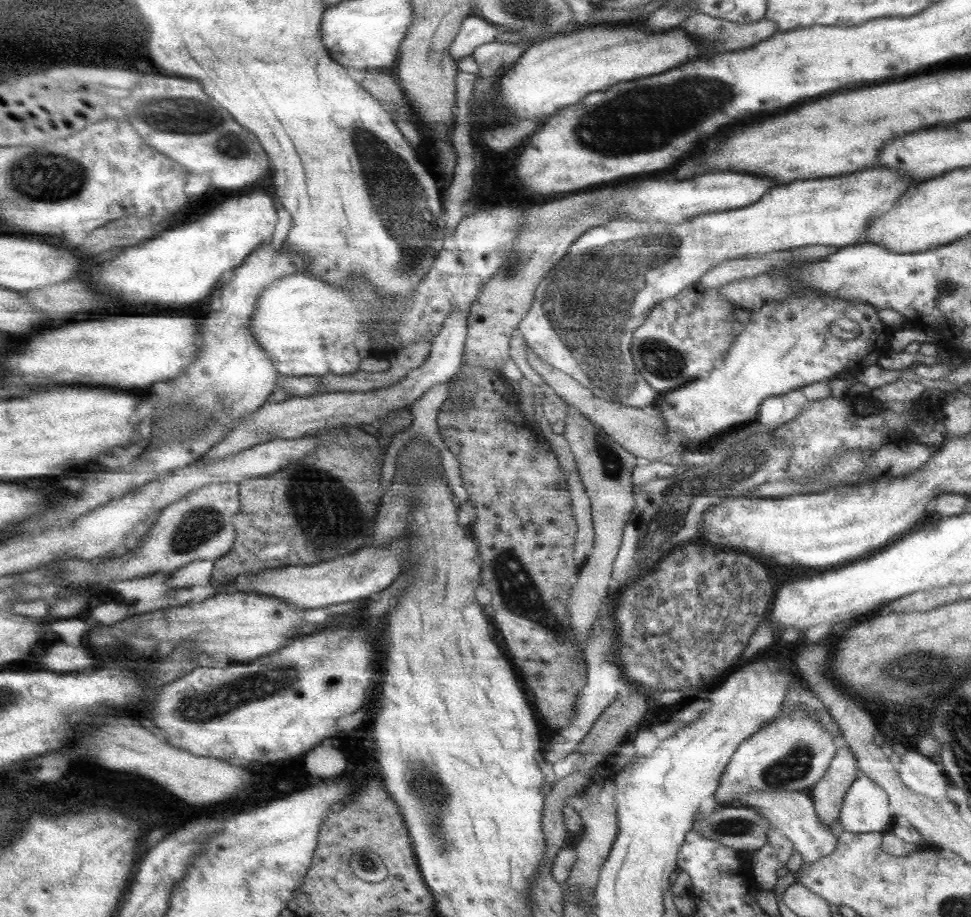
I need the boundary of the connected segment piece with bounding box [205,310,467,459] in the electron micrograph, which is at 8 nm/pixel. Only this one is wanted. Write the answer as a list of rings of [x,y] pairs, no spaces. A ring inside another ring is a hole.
[[[454,310],[443,321],[441,330],[432,338],[429,354],[419,368],[409,370],[396,383],[370,391],[335,391],[316,393],[308,397],[291,397],[275,401],[266,398],[265,404],[253,413],[238,418],[221,440],[213,445],[205,459],[220,459],[224,456],[249,448],[255,443],[268,441],[270,438],[294,439],[303,435],[313,435],[318,430],[336,426],[357,426],[373,423],[378,416],[384,416],[390,410],[396,410],[417,400],[431,385],[449,383],[461,368],[462,350],[466,337],[467,314]]]

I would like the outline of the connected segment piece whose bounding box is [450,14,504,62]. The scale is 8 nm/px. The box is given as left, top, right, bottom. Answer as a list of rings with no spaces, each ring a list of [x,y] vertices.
[[[479,15],[466,16],[452,41],[451,58],[457,62],[457,60],[471,55],[477,46],[495,41],[497,34],[503,31],[502,26],[490,23]]]

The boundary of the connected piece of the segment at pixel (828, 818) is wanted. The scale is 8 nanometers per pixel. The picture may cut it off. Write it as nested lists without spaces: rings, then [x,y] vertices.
[[[847,746],[835,751],[825,774],[807,791],[812,805],[825,827],[837,822],[843,797],[859,775],[854,754]]]

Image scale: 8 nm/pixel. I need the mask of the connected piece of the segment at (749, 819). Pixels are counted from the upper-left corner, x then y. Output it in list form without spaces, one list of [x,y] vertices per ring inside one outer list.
[[[719,805],[713,812],[694,819],[692,827],[703,838],[738,852],[754,852],[767,842],[770,826],[763,817],[747,806]]]

